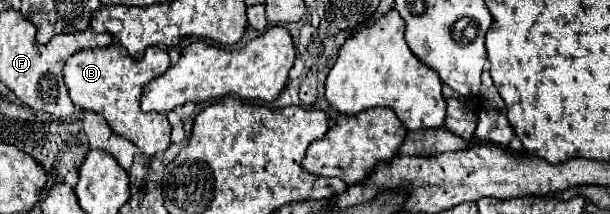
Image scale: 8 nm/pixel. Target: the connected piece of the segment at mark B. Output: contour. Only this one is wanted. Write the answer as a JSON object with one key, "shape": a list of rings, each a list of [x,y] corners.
{"shape":[[[112,44],[104,50],[80,50],[80,54],[74,54],[64,66],[64,84],[74,106],[102,114],[118,136],[134,142],[146,156],[154,156],[168,150],[172,128],[166,114],[140,110],[140,92],[146,82],[162,76],[168,68],[170,58],[162,48],[150,46],[142,60],[132,60],[120,44]]]}

